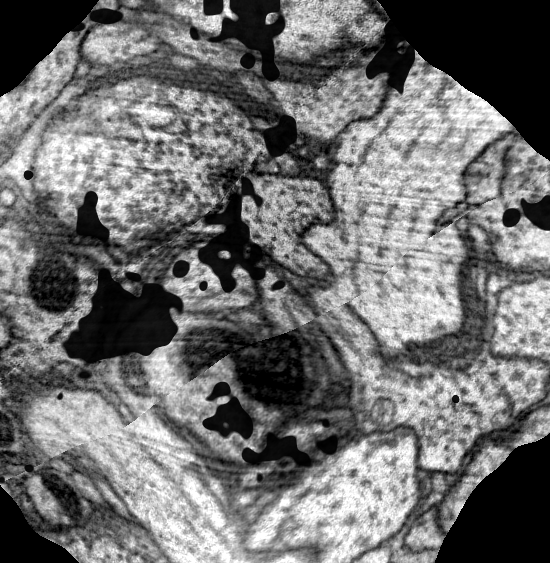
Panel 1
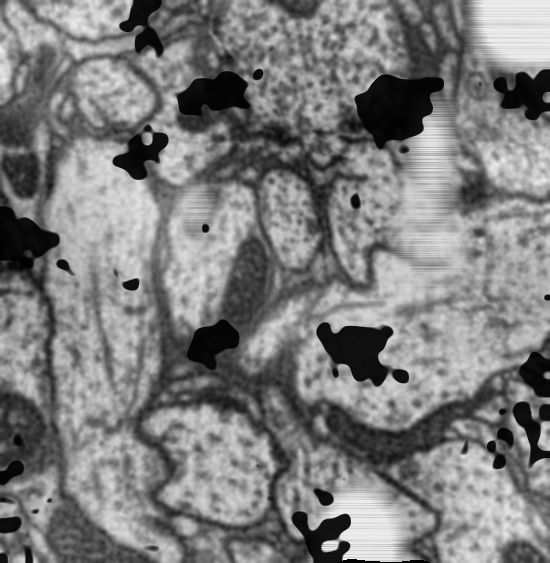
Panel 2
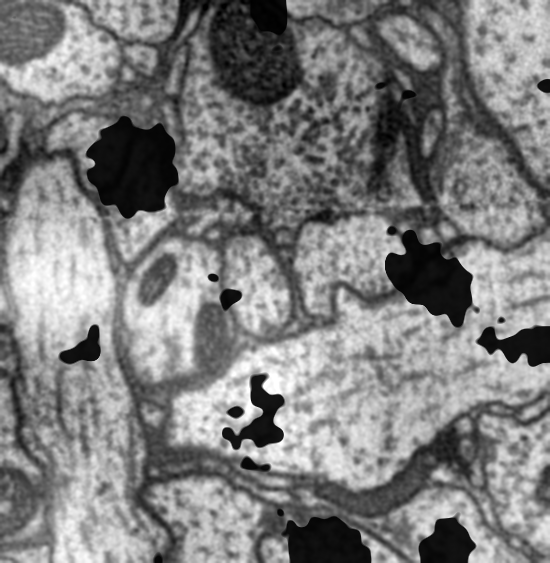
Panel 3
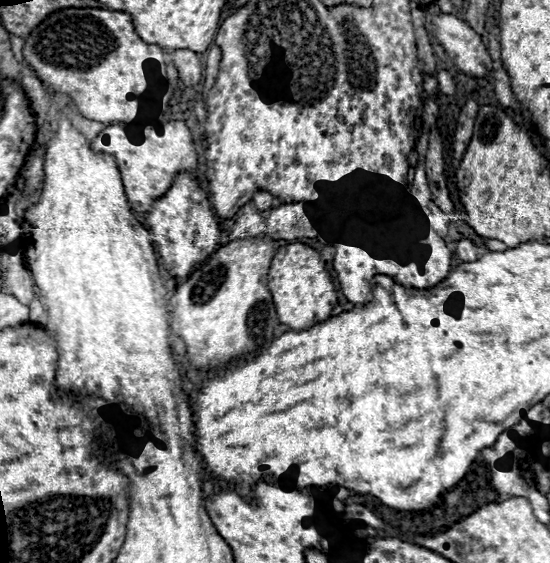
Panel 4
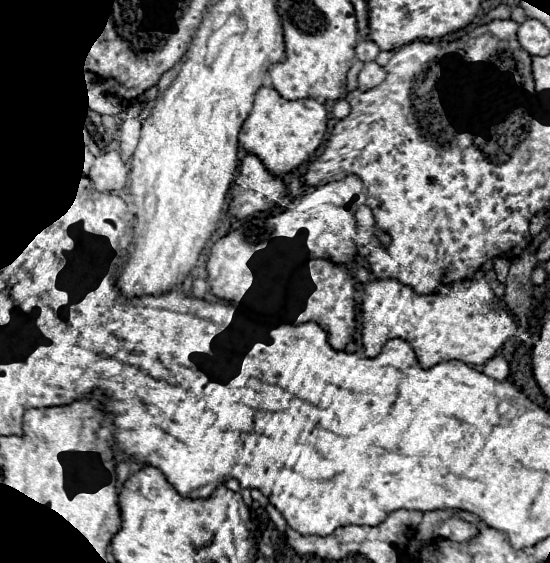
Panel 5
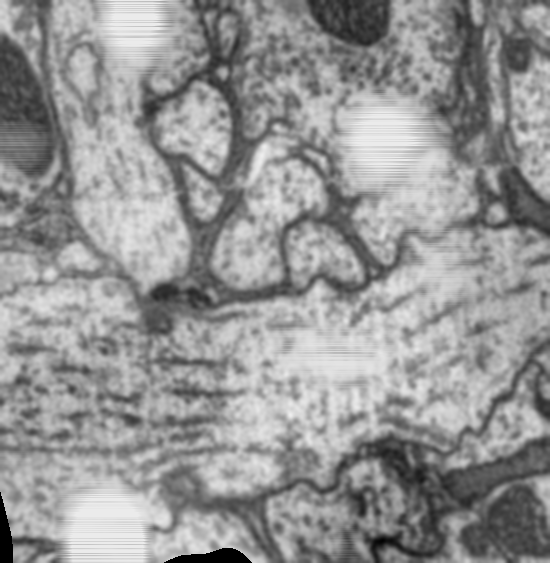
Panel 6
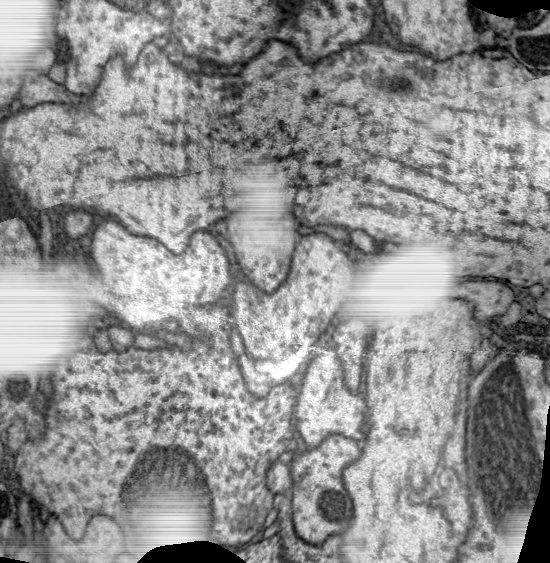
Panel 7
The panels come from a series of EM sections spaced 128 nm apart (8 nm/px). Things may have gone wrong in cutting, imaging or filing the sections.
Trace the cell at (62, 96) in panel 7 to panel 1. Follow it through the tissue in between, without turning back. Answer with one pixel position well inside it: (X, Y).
(484, 175)

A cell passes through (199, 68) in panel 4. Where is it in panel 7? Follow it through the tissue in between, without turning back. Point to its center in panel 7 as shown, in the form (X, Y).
(278, 478)

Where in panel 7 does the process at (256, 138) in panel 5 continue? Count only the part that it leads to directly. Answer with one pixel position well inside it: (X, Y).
(324, 407)

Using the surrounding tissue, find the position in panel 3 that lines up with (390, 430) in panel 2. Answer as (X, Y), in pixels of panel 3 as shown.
(364, 480)

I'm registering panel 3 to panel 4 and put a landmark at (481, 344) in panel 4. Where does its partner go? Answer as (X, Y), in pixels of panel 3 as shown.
(430, 352)

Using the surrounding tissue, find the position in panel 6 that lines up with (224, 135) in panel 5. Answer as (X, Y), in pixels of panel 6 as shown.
(141, 162)

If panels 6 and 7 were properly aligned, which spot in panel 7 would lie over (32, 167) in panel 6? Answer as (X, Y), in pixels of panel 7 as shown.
(509, 393)

